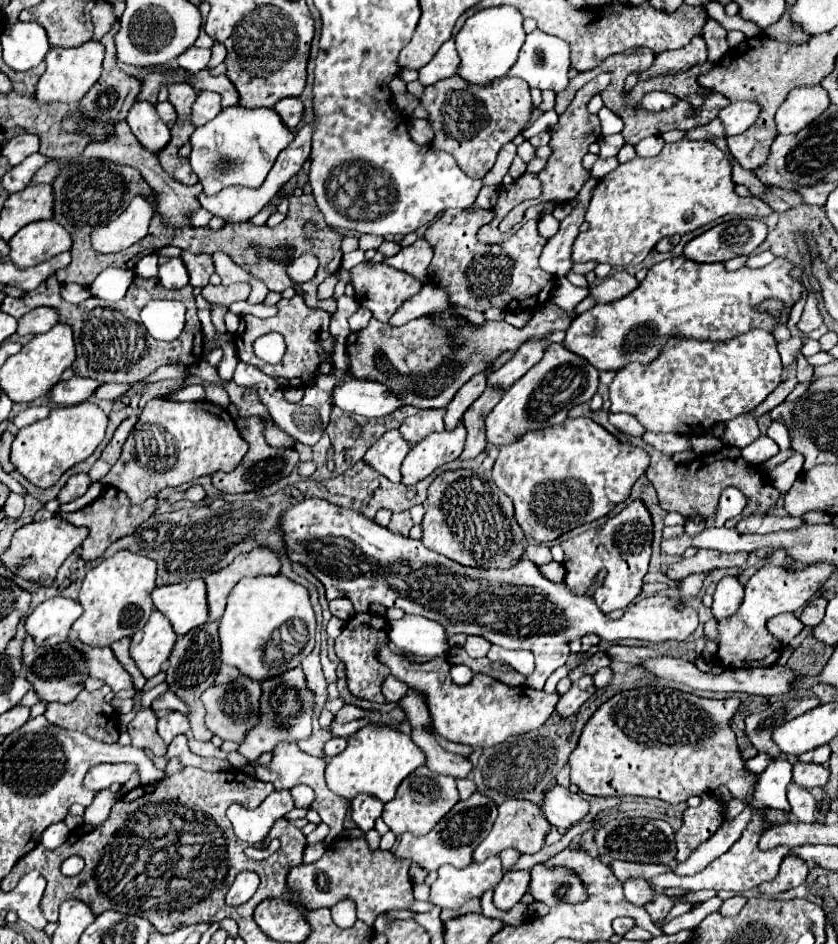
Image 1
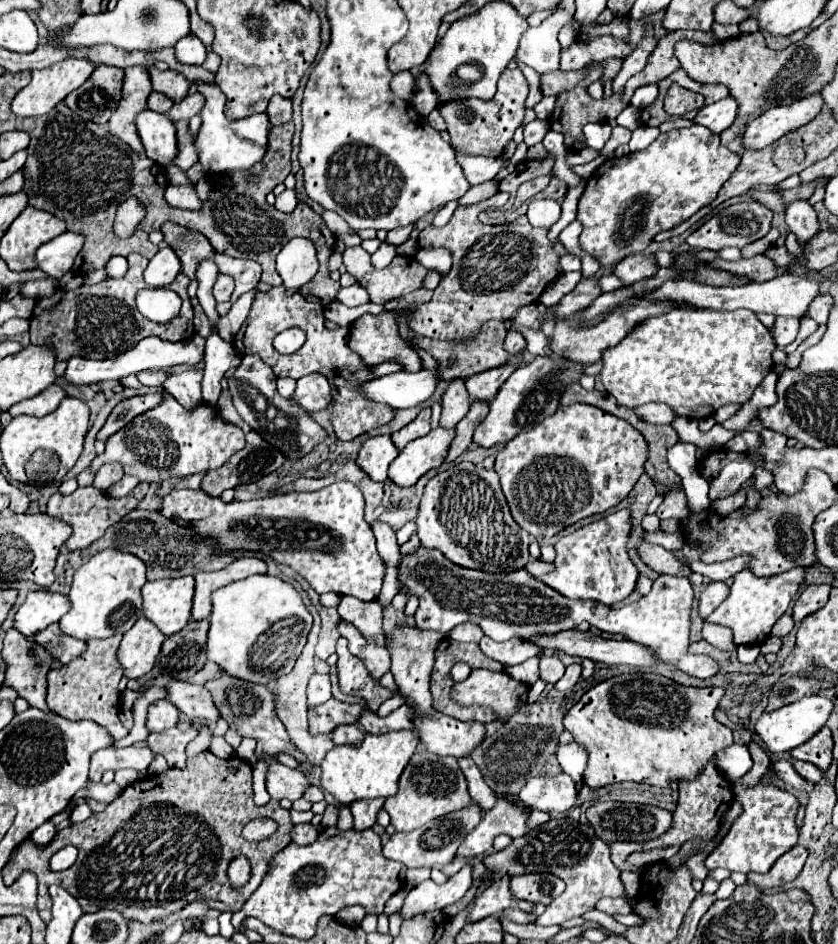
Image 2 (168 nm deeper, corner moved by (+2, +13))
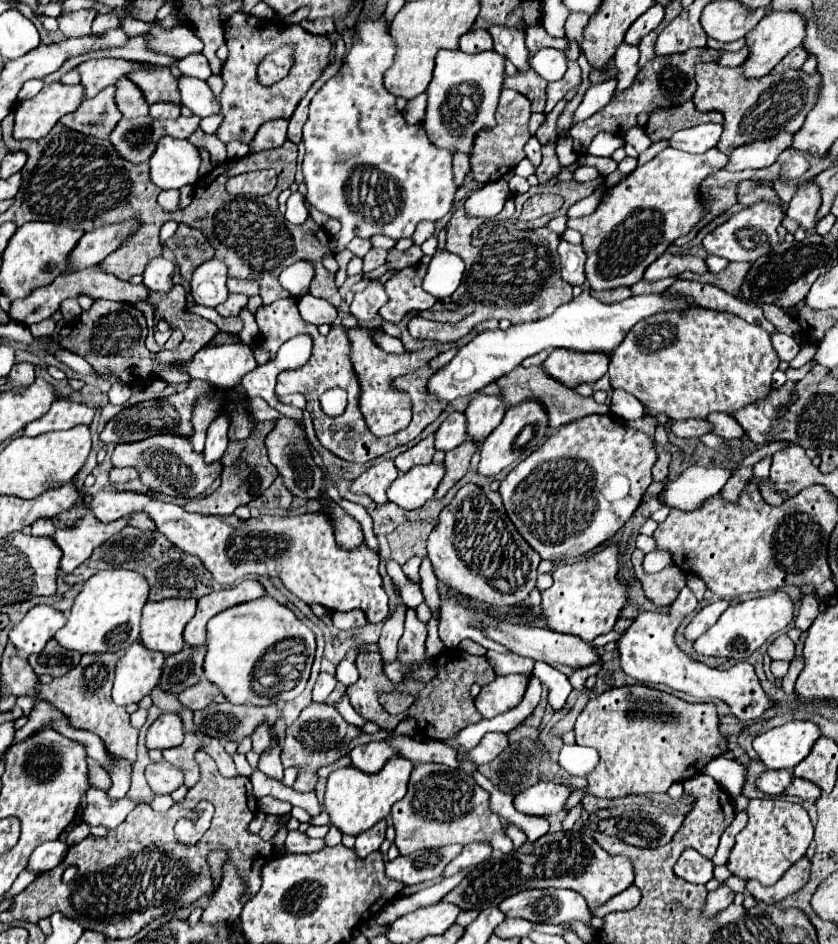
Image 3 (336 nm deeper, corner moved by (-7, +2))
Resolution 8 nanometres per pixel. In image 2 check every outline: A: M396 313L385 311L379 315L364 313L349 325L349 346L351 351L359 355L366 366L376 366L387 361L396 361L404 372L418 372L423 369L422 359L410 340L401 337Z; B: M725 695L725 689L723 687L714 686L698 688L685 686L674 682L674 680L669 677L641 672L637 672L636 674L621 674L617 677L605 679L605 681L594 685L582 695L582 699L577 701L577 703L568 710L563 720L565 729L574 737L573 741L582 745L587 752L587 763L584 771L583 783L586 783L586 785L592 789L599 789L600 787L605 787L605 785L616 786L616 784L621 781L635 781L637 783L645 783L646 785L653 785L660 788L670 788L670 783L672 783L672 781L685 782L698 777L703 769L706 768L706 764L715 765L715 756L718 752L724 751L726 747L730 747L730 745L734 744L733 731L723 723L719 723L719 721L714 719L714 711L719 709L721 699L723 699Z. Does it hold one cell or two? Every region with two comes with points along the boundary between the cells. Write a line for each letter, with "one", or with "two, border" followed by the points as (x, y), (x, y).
A: one
B: one

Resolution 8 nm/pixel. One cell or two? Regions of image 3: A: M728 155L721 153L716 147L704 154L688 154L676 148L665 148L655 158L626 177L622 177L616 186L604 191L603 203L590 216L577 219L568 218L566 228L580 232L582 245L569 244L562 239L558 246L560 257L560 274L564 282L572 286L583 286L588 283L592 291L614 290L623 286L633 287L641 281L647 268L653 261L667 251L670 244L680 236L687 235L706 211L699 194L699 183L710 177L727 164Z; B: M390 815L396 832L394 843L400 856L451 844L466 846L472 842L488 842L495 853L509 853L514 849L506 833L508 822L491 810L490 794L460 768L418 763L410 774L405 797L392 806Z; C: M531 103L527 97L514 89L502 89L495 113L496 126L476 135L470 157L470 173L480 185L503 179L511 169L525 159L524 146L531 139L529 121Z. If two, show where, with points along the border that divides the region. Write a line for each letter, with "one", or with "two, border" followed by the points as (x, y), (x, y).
A: two, border (582, 245), (585, 254), (583, 271), (586, 282)
B: one
C: one

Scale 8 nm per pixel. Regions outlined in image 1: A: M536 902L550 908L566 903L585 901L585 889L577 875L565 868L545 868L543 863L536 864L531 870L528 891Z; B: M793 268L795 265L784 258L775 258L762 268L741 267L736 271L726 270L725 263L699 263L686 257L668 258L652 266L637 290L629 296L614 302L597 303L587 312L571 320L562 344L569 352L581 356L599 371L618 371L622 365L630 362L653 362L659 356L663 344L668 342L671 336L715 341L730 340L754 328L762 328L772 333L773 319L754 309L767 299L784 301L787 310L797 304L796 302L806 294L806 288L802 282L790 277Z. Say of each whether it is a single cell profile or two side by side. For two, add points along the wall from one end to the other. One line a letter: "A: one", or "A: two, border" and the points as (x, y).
A: one
B: one

